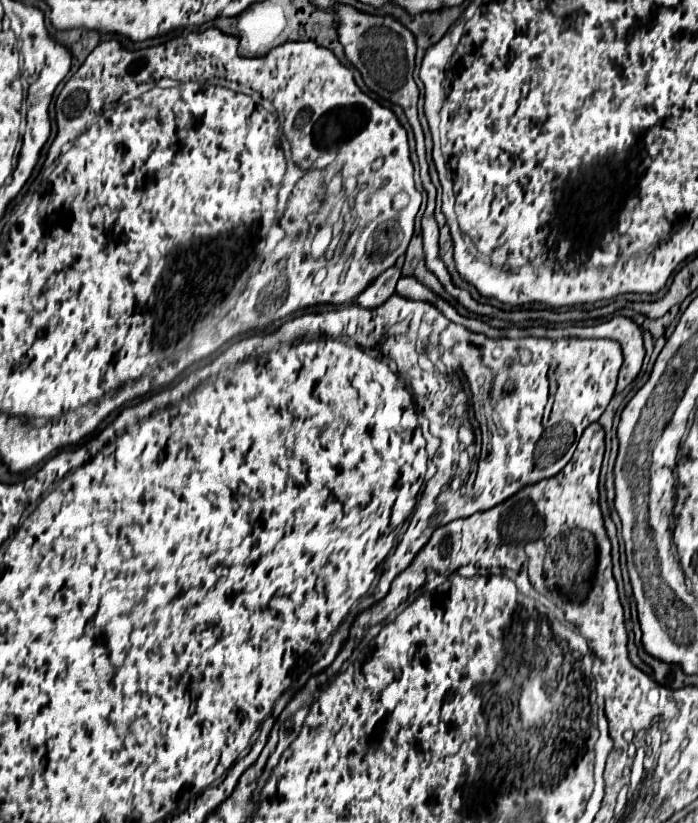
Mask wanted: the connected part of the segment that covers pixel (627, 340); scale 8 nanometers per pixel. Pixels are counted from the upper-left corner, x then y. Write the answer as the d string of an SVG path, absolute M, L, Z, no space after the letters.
M615 316L609 322L597 324L597 326L585 326L585 328L567 328L565 336L577 336L577 338L609 338L621 344L623 348L623 356L625 356L625 364L619 370L619 380L617 380L617 388L625 388L629 386L643 364L643 356L645 356L645 348L643 348L643 332L641 328L625 316Z

